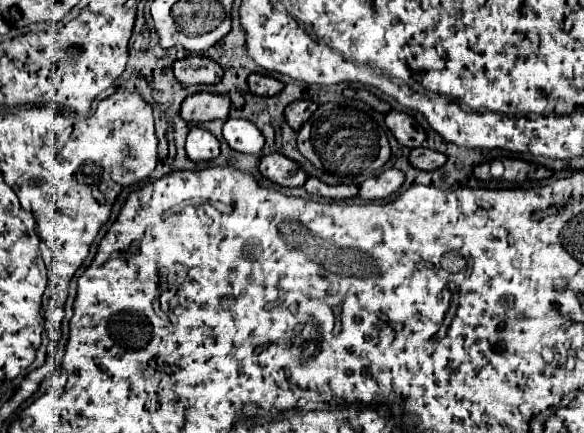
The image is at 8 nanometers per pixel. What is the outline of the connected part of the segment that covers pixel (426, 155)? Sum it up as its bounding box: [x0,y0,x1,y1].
[410,147,446,171]

